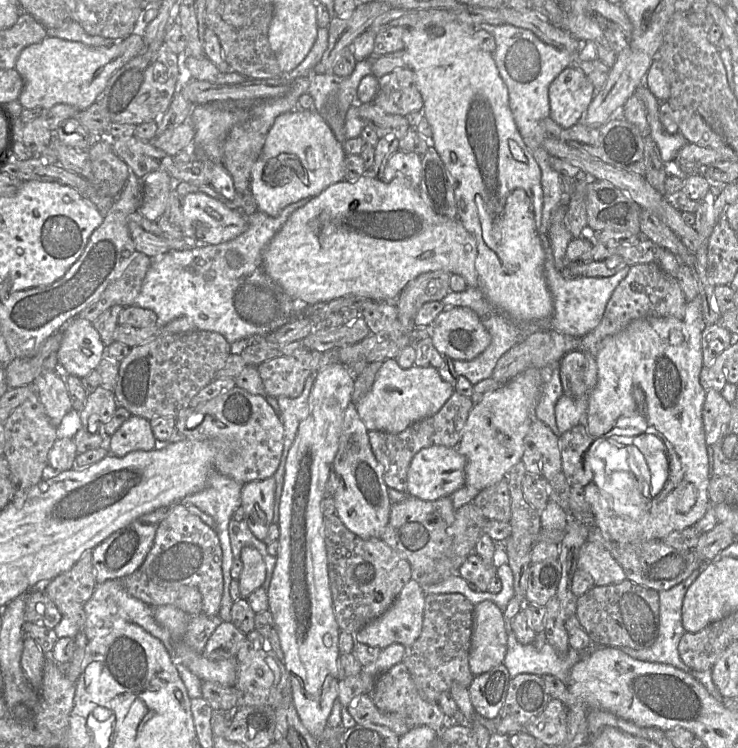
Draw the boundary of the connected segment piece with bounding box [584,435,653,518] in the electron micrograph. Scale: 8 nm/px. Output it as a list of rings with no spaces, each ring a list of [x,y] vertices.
[[[614,435],[611,438],[595,438],[585,454],[584,461],[591,470],[591,482],[598,487],[600,494],[616,514],[640,518],[649,511],[653,499],[641,495],[644,479],[637,467],[635,454],[630,453],[628,445],[618,442]]]

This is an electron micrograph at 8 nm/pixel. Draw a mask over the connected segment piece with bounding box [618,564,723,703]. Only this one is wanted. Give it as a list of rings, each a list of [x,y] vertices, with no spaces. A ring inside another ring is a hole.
[[[702,564],[698,569],[692,572],[692,574],[687,577],[684,581],[677,584],[676,586],[670,588],[669,590],[662,590],[659,592],[659,602],[660,602],[660,628],[657,640],[655,643],[646,649],[635,650],[628,647],[618,647],[624,653],[628,654],[632,658],[649,661],[649,662],[658,662],[658,663],[665,663],[677,667],[683,670],[686,673],[692,675],[696,680],[698,680],[706,689],[707,691],[718,701],[722,703],[722,694],[719,692],[717,687],[715,686],[712,680],[712,670],[706,671],[696,671],[686,665],[682,659],[680,658],[679,651],[678,651],[678,644],[681,637],[685,634],[686,630],[682,624],[682,605],[685,594],[688,588],[692,585],[692,583],[698,578],[700,573],[705,568],[706,564]]]

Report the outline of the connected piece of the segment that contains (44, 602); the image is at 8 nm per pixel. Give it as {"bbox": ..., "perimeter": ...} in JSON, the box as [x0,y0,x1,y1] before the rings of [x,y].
{"bbox":[25,589,61,629],"perimeter":[[[32,589],[26,592],[25,620],[53,629],[61,621],[60,613],[43,590]]]}

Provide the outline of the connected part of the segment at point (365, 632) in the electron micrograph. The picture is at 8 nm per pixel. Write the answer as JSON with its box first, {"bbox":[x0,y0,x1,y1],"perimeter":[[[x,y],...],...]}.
{"bbox":[354,580,425,649],"perimeter":[[[409,580],[385,613],[354,634],[355,642],[380,647],[381,649],[394,643],[402,644],[405,647],[412,645],[422,631],[425,597],[425,589],[421,584],[416,580]]]}

